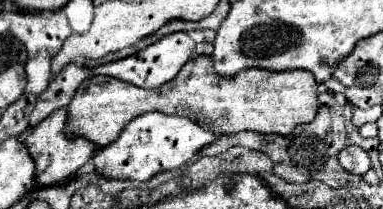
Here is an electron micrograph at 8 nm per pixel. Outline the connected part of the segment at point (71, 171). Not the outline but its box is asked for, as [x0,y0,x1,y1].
[23,109,97,187]

